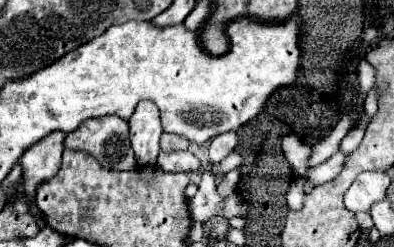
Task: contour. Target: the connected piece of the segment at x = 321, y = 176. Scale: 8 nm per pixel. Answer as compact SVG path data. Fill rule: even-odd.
M337 152L327 162L319 164L315 168L315 172L313 172L313 182L315 184L325 184L325 182L337 178L339 172L341 172L341 168L343 168L343 160L345 160L345 154L343 152Z

